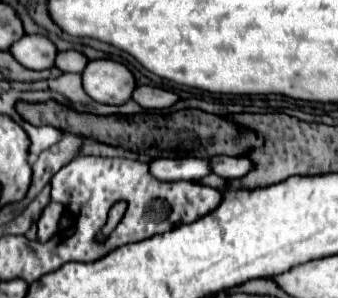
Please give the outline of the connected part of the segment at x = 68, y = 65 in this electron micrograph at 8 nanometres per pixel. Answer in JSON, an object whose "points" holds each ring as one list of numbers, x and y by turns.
{"points":[[67,50,67,52,59,52,55,66,63,72,83,72,87,66,87,56,77,52,77,50]]}

